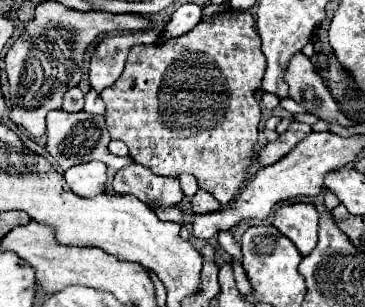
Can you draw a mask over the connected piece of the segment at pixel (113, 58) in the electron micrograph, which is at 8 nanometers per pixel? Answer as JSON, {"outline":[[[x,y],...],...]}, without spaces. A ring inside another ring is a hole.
{"outline":[[[164,18],[164,22],[160,26],[154,26],[150,30],[144,30],[144,32],[104,38],[96,46],[96,50],[90,58],[90,86],[96,92],[102,92],[104,88],[112,86],[124,70],[128,50],[136,44],[156,44],[166,22],[168,22],[168,18]]]}

